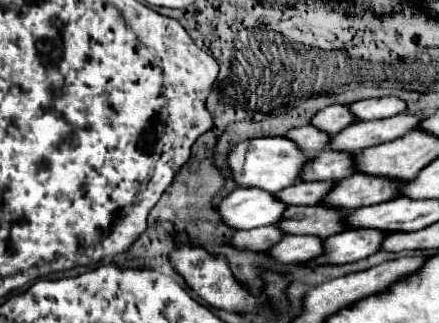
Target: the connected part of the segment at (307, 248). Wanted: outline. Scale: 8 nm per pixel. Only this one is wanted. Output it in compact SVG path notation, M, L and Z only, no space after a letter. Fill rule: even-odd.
M286 235L276 247L270 249L270 255L280 263L310 261L324 255L324 239L316 235Z

